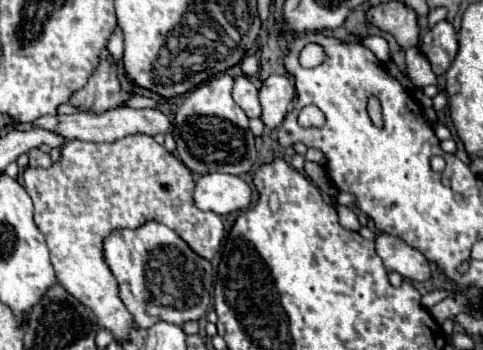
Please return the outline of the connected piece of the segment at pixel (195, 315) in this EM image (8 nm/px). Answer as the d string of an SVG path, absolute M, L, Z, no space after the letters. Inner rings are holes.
M146 221L138 229L116 229L102 241L102 251L136 327L148 329L158 321L182 325L190 319L198 321L208 311L206 299L210 305L214 291L210 261L198 257L178 233L160 221Z

